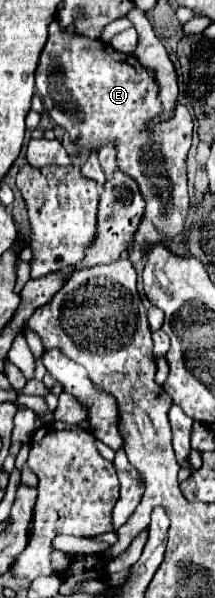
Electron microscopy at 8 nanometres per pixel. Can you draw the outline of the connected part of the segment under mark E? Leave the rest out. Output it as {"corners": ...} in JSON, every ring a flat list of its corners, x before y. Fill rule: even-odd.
{"corners":[[52,23,48,27,48,41,42,49,36,71,36,93,40,95,48,115,70,133,72,143,88,151,100,151,106,143,112,143,118,157,118,169,132,177,144,195,146,219,150,219,164,235,182,233,184,219,188,215,186,155,192,145,194,119,182,103,176,103,172,117,150,125,156,117,162,115,158,81,152,69,142,65,132,53,118,53,104,41,92,41,88,37,68,37,68,33,60,33,60,27]]}

